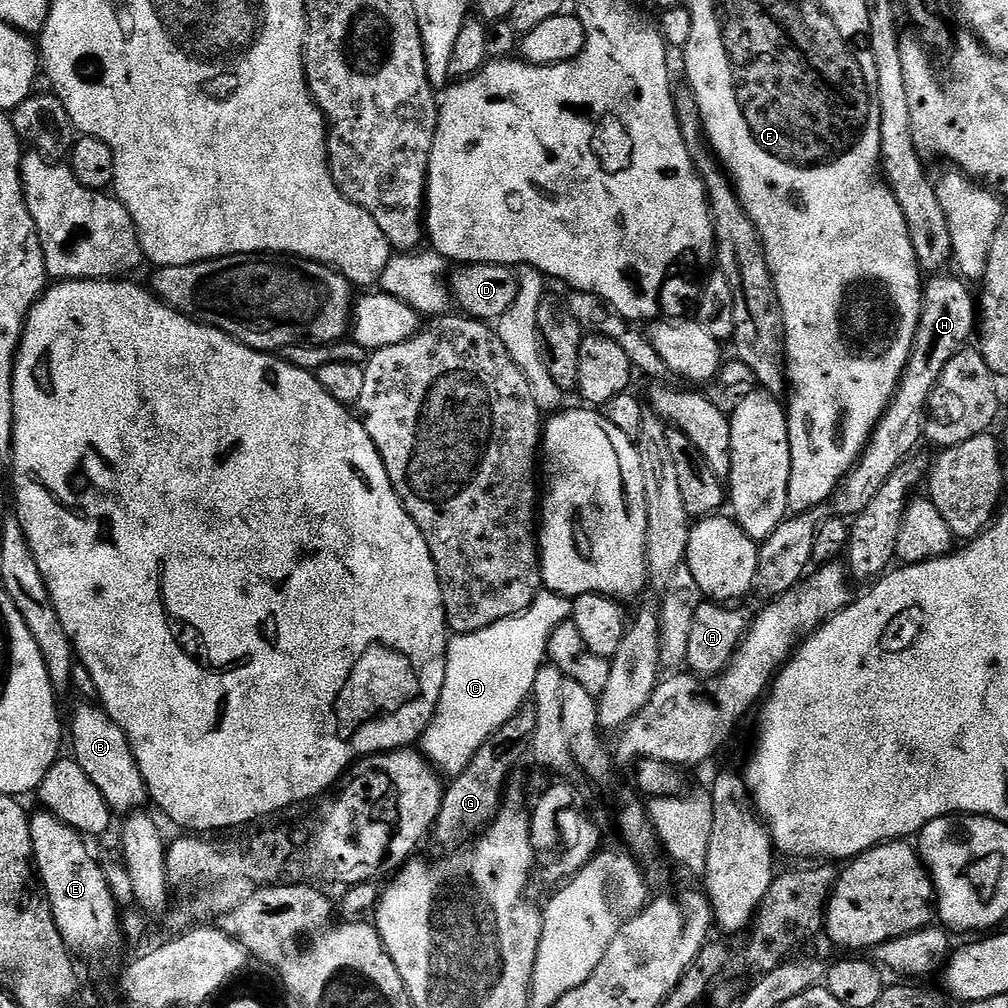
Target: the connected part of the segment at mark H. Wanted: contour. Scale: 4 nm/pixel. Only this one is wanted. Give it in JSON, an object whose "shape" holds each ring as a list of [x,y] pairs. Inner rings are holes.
{"shape":[[[933,275],[929,279],[932,281],[929,284],[927,281],[923,285],[924,309],[920,311],[920,329],[912,347],[912,357],[908,360],[904,377],[900,379],[900,385],[896,387],[896,392],[892,395],[891,402],[888,403],[888,409],[885,410],[884,417],[876,424],[876,429],[872,432],[872,437],[868,440],[868,444],[860,456],[860,461],[844,477],[844,481],[837,488],[836,495],[832,497],[830,503],[821,504],[819,508],[814,508],[810,512],[797,512],[789,515],[780,523],[778,530],[774,530],[774,534],[770,534],[770,538],[766,538],[759,545],[760,553],[758,554],[755,591],[768,596],[764,598],[775,598],[786,594],[791,588],[795,588],[801,580],[805,579],[806,573],[812,564],[814,534],[818,534],[822,521],[827,520],[831,515],[841,518],[854,518],[858,514],[862,514],[862,510],[866,510],[866,506],[870,506],[870,501],[876,497],[878,490],[882,490],[884,483],[890,479],[890,474],[894,474],[894,470],[898,470],[898,466],[902,466],[905,460],[915,453],[912,451],[919,446],[920,440],[922,444],[925,439],[924,422],[928,418],[928,395],[936,388],[938,378],[942,378],[942,370],[946,370],[950,358],[954,358],[954,354],[958,354],[966,347],[971,341],[968,339],[971,336],[973,339],[978,328],[978,304],[974,299],[974,292],[968,289],[971,287],[959,275],[948,275]]]}

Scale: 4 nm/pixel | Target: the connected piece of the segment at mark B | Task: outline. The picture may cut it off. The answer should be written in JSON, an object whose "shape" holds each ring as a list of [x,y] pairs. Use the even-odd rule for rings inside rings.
{"shape":[[[80,702],[77,705],[72,712],[70,744],[72,740],[78,766],[82,766],[82,770],[86,770],[86,778],[90,778],[94,786],[98,786],[98,791],[102,793],[102,798],[106,798],[113,813],[131,814],[141,811],[145,807],[144,803],[149,803],[150,797],[126,734],[122,734],[120,727],[95,703]]]}

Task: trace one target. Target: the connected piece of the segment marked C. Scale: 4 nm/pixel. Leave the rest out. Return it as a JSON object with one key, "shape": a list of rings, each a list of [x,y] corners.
{"shape":[[[542,590],[522,614],[511,616],[502,622],[494,622],[494,626],[486,626],[486,630],[478,630],[465,636],[456,634],[449,639],[442,698],[438,702],[434,718],[418,741],[419,751],[423,752],[433,768],[444,774],[457,774],[466,770],[479,747],[529,703],[534,678],[538,678],[538,670],[546,662],[550,634],[554,634],[554,630],[562,622],[571,618],[572,600],[569,597]]]}

